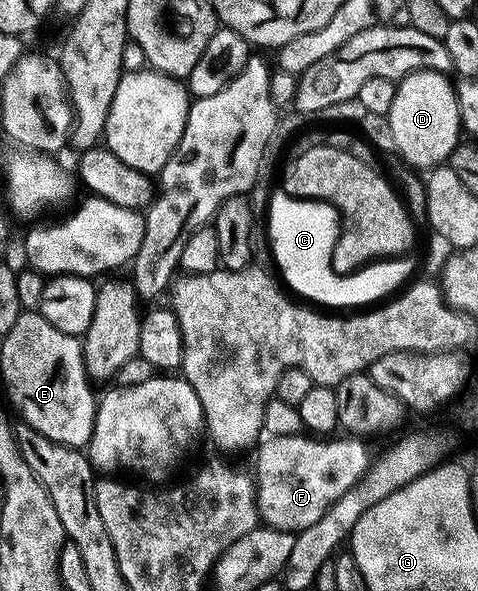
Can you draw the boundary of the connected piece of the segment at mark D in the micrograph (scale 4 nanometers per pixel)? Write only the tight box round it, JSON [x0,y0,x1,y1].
[387,71,461,169]

